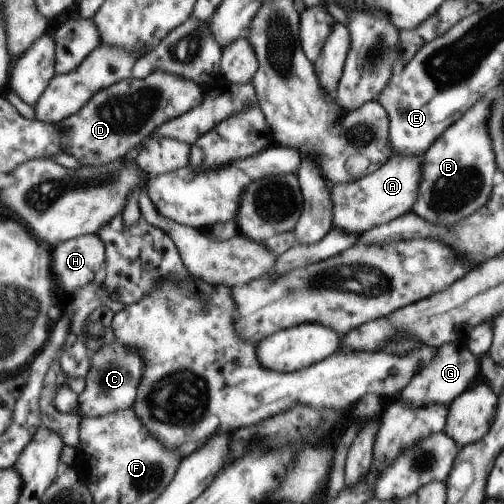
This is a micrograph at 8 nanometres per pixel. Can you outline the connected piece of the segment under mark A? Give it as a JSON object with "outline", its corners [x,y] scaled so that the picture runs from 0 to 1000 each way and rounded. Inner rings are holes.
{"outline":[[[774,308],[774,317],[764,321],[746,341],[730,345],[722,353],[702,361],[675,363],[657,369],[655,389],[659,389],[659,448],[671,456],[683,456],[690,464],[718,464],[736,452],[774,440],[792,429],[812,423],[817,409],[825,405],[829,393],[829,373],[833,373],[833,325],[835,310],[786,310]]]}

